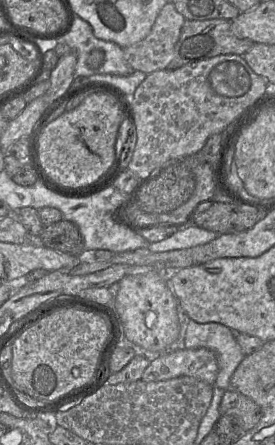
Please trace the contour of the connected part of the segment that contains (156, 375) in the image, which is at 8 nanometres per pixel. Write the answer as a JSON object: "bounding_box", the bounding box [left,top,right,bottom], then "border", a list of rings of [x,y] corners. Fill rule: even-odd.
{"bounding_box":[142,348,217,385],"border":[[[184,348],[156,356],[143,372],[142,380],[157,382],[190,376],[214,385],[217,374],[217,358],[213,351],[207,348]]]}

